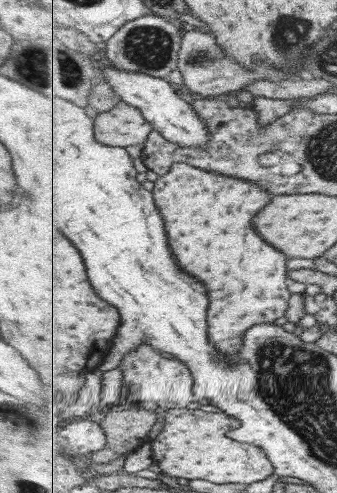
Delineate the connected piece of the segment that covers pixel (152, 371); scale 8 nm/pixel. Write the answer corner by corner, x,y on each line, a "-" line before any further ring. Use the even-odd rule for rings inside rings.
137,346
128,352
122,364
122,381
128,385
128,405
159,406
164,409
199,409
208,404
205,398
196,398
190,393
194,386
193,376
184,362
166,359
159,350
150,346

